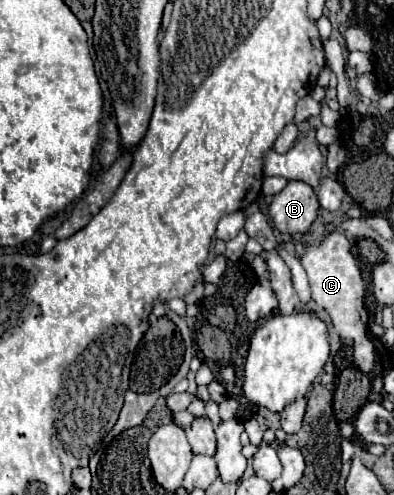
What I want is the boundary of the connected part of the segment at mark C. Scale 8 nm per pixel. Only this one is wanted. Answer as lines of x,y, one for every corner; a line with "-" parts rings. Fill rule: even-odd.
331,231
323,243
307,249
301,256
301,264
309,277
311,301
315,305
319,305
321,309
325,309
325,313
329,315
333,329
339,337
353,341
355,363
363,373
369,373
375,365
375,351
373,351
373,343
367,335
367,311
363,305
365,283
363,283
357,259
353,257
353,251
351,251
353,243
341,231

